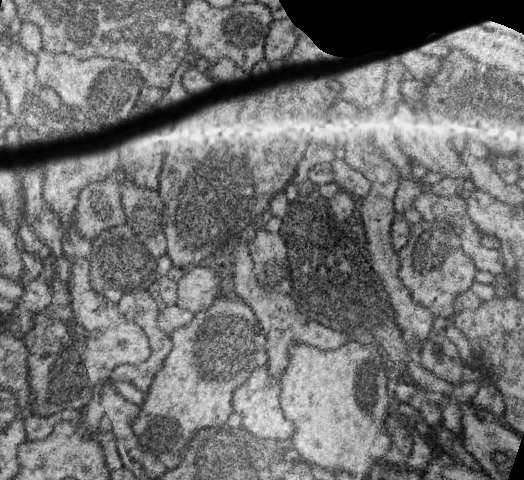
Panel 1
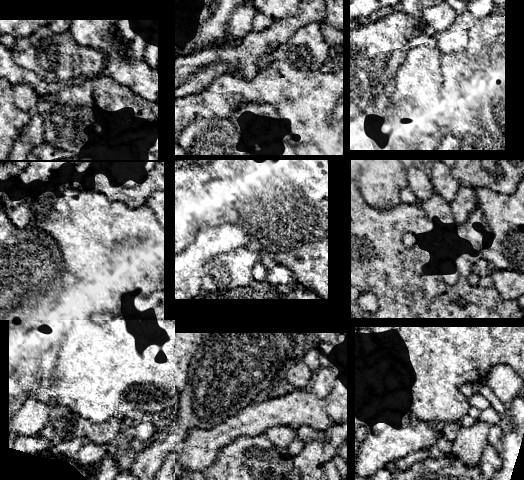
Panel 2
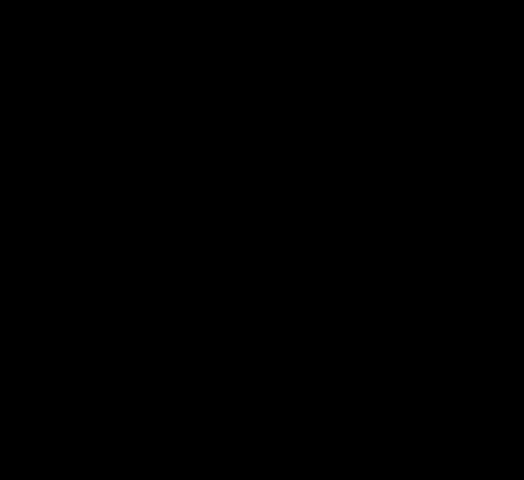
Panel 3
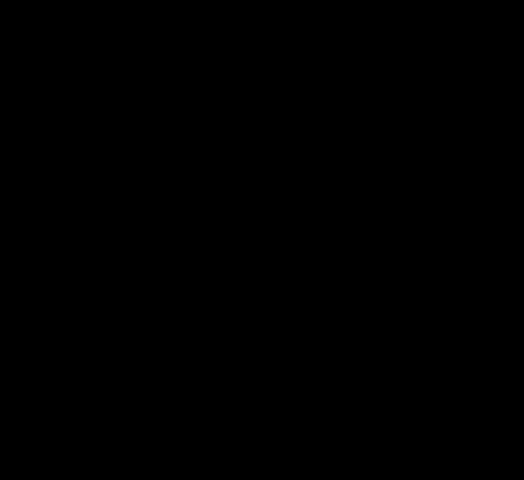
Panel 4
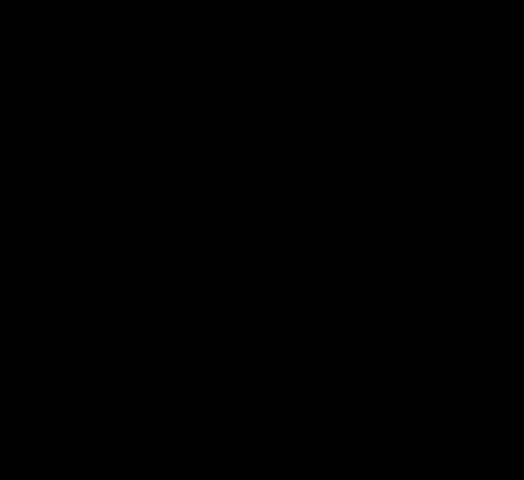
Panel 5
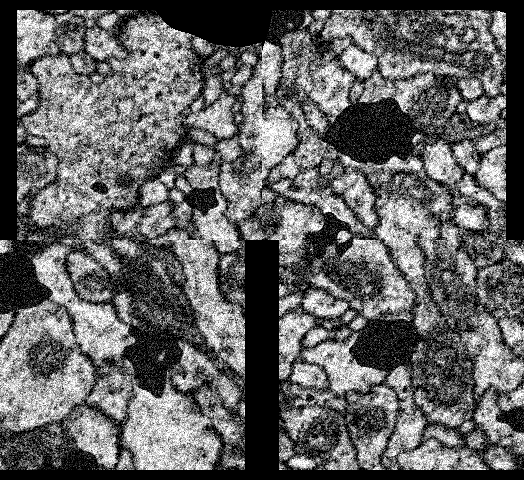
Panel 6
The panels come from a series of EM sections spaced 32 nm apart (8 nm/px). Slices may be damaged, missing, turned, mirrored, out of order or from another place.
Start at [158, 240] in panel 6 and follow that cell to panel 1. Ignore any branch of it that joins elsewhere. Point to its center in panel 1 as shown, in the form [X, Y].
[342, 205]

